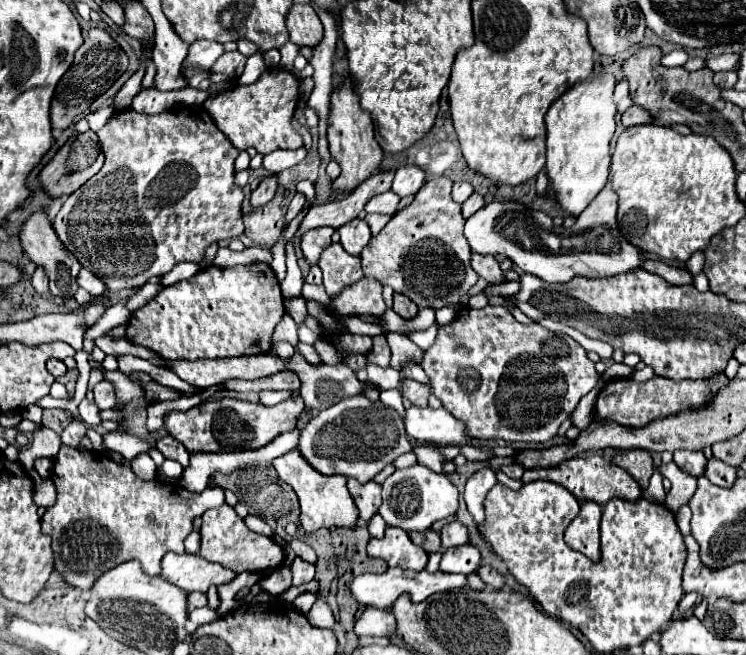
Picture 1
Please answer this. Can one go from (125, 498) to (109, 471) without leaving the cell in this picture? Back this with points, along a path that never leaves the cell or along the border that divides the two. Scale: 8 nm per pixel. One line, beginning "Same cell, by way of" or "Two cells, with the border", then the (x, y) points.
Same cell, by way of (116, 483)

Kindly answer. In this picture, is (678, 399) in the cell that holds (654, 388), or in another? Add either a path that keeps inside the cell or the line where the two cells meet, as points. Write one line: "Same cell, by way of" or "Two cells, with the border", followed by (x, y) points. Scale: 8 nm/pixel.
Same cell, by way of (667, 393)

